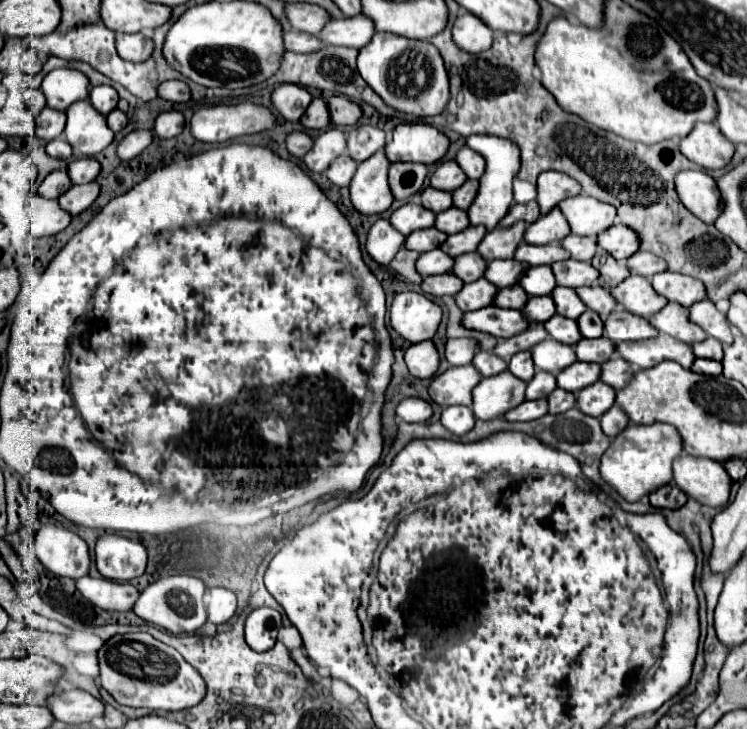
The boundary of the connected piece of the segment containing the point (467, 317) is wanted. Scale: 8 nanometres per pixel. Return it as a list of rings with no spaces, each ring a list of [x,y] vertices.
[[[488,305],[478,311],[464,313],[462,327],[470,331],[482,331],[494,337],[512,337],[516,333],[522,333],[528,327],[528,321],[524,321],[524,315],[520,311]]]

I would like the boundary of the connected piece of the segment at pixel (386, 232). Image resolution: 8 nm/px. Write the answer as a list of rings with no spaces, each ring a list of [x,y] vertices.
[[[378,219],[368,231],[366,251],[376,263],[388,265],[402,247],[402,243],[404,243],[404,235],[392,229],[392,225],[386,219]]]

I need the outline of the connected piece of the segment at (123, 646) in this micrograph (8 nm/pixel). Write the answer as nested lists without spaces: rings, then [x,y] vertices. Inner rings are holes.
[[[126,633],[110,637],[98,651],[100,683],[120,703],[128,707],[148,707],[154,711],[180,711],[204,699],[204,681],[180,653],[154,639],[150,633]]]

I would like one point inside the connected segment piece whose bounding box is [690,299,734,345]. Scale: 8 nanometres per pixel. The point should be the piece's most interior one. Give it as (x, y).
(704, 314)

